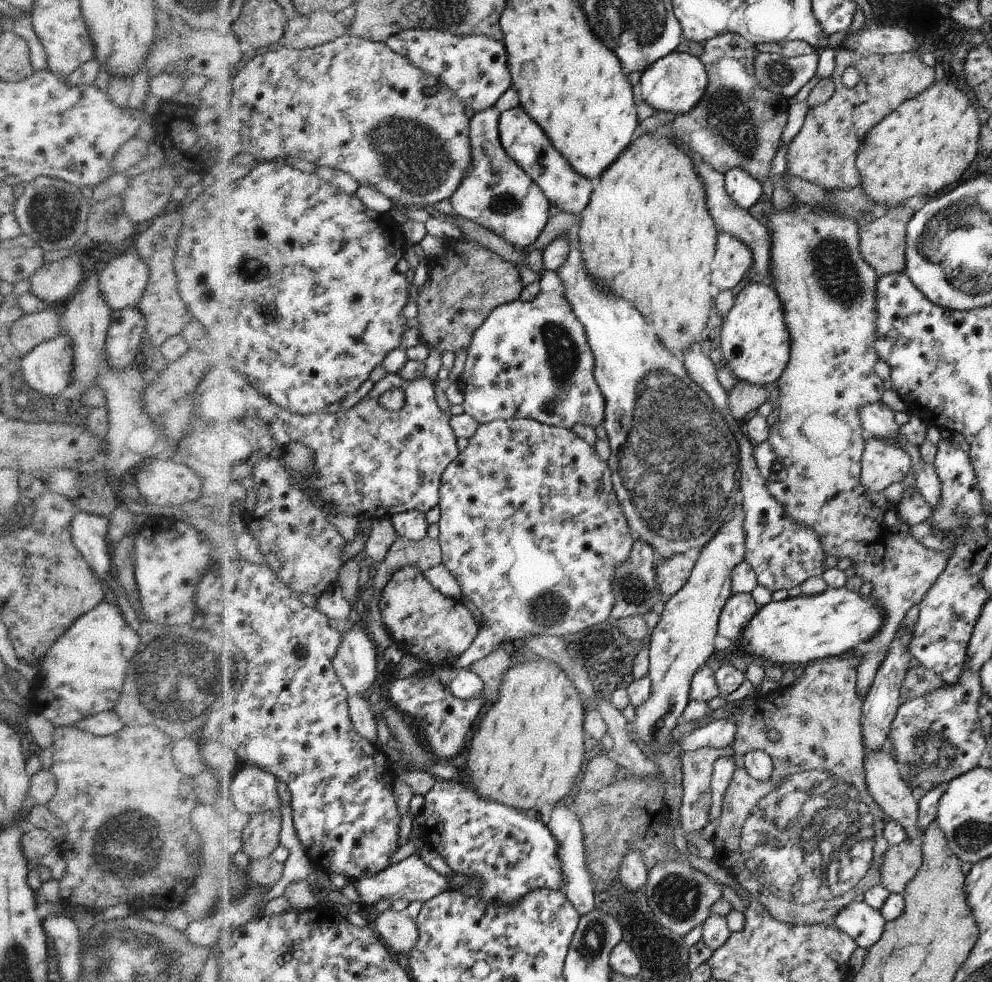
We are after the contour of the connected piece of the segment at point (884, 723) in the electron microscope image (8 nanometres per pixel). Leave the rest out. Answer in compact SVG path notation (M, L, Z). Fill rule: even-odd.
M905 622L900 624L899 633L891 644L891 649L887 653L887 659L883 661L879 672L876 672L873 687L868 690L863 700L863 744L866 752L867 750L872 750L872 752L874 750L883 750L887 742L888 732L896 717L896 712L902 704L900 701L900 690L903 687L904 678L906 678L908 670L913 667L912 636L914 634L905 628Z

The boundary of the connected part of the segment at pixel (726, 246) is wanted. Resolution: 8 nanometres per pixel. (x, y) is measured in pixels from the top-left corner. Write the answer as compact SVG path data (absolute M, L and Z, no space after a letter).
M720 232L712 281L719 291L732 290L752 268L752 252L738 237Z

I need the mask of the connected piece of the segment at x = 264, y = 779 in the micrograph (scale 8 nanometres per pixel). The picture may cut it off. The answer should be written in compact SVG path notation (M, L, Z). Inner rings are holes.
M244 764L231 776L231 795L224 793L219 797L220 801L231 801L235 807L251 816L270 810L282 812L284 800L278 792L278 778L272 772Z

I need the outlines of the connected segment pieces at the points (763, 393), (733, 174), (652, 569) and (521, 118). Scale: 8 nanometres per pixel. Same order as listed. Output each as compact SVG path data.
M744 380L736 382L732 390L728 390L727 393L728 414L736 422L746 418L750 412L755 413L769 398L767 387L750 384Z
M732 168L725 173L725 190L730 199L742 209L749 209L762 196L761 182L742 168Z
M636 540L634 548L631 552L631 559L623 564L616 572L616 580L614 582L615 604L614 610L611 612L612 620L619 621L627 619L630 616L644 616L650 612L656 602L662 599L659 590L658 577L656 576L656 557L651 545L644 540Z
M521 106L506 110L499 120L500 141L519 168L535 181L535 184L547 194L552 202L554 213L565 212L575 216L581 216L590 203L594 188L590 179L580 176L570 162L558 149L554 142L544 132L538 122L532 120Z

